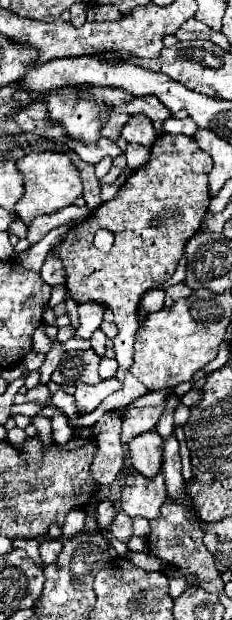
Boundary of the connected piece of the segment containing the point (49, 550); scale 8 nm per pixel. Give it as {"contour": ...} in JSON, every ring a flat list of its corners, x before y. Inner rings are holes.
{"contour":[[50,538,44,540,44,542,40,544,42,562,44,562,44,564,52,564,52,562,58,558,60,550,62,550,62,542,60,542,60,540,50,540]]}

